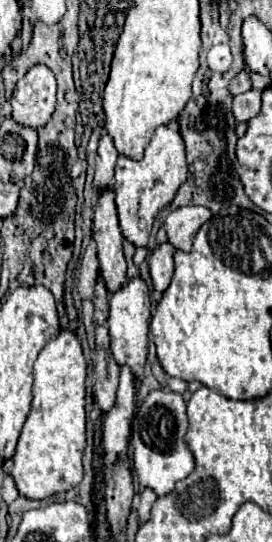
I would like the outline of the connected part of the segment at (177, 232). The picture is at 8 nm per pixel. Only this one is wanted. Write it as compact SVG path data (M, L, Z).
M190 205L190 207L178 207L174 209L164 223L164 229L168 233L168 241L182 251L190 251L194 235L212 217L212 211L208 207Z

